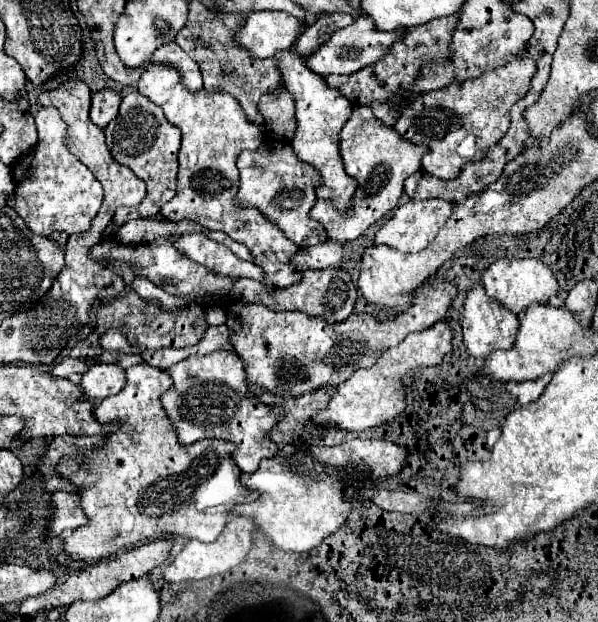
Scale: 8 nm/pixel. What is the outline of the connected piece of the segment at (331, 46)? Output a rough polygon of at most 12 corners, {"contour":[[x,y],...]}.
{"contour":[[370,17],[338,29],[306,65],[322,77],[380,61],[406,29],[380,33]]}

